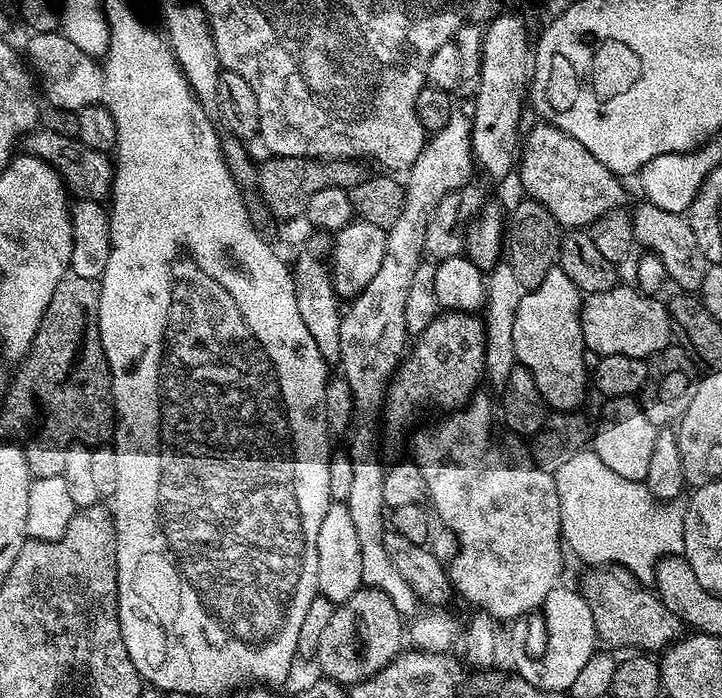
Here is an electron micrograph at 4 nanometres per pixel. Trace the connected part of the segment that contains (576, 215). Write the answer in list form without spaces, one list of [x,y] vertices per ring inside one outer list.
[[[543,122],[537,125],[525,135],[518,164],[523,193],[529,199],[546,206],[561,227],[571,229],[589,227],[602,214],[625,205],[626,194],[622,186],[623,181],[615,173],[603,166],[602,162],[594,158],[576,138],[572,138],[565,131]]]

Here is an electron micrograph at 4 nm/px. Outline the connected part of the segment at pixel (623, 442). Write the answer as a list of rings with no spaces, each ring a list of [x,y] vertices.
[[[614,396],[605,399],[603,403],[604,409],[600,412],[600,421],[596,424],[596,433],[593,436],[591,433],[590,436],[591,451],[596,452],[598,458],[602,458],[602,462],[606,462],[606,466],[610,466],[610,470],[614,470],[614,474],[619,474],[621,478],[630,478],[641,482],[647,481],[650,458],[654,455],[654,438],[658,431],[657,425],[652,424],[650,418],[646,418],[639,399],[630,396]]]

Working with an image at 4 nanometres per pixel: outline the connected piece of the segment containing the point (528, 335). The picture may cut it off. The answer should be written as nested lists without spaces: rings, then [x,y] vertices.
[[[557,266],[550,270],[550,274],[546,274],[546,278],[542,278],[537,288],[525,291],[514,319],[514,354],[519,367],[534,374],[534,382],[538,382],[538,390],[542,390],[542,398],[548,403],[549,409],[557,413],[575,413],[584,400],[584,387],[590,384],[590,373],[582,360],[585,347],[580,321],[581,307],[582,293],[578,286]]]

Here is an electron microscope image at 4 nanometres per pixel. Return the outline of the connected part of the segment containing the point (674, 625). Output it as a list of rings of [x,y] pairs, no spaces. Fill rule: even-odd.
[[[592,566],[584,576],[582,595],[594,614],[596,635],[613,649],[624,650],[664,650],[682,636],[682,623],[671,613],[651,587],[643,588],[637,577],[627,568],[619,566]]]

